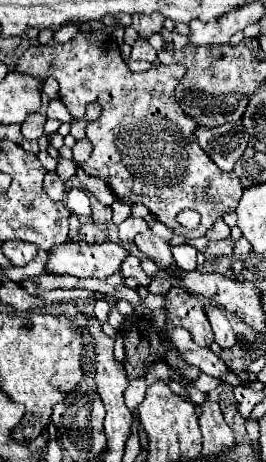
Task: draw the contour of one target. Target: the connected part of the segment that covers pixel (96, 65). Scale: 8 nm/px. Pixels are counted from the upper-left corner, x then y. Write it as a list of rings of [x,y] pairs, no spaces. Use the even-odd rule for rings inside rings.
[[[94,30],[94,32],[78,32],[72,40],[64,44],[52,38],[46,44],[30,46],[16,62],[16,70],[28,72],[36,78],[48,78],[52,74],[60,84],[60,100],[66,104],[72,118],[84,120],[86,106],[92,102],[102,106],[102,114],[98,116],[98,120],[88,122],[86,126],[86,138],[94,144],[94,150],[92,156],[86,162],[82,162],[82,168],[86,170],[86,174],[104,178],[122,202],[144,204],[160,222],[174,228],[176,234],[186,238],[204,236],[216,218],[222,218],[226,210],[236,210],[244,190],[240,186],[238,176],[234,172],[222,172],[208,158],[208,154],[204,154],[204,150],[198,146],[194,138],[196,122],[192,122],[192,118],[188,118],[188,114],[180,110],[174,98],[174,88],[186,76],[184,66],[158,64],[146,74],[134,74],[122,60],[118,44],[110,38],[110,34],[104,30]],[[186,208],[196,210],[202,218],[196,230],[188,230],[180,222],[176,222],[176,216]]]

